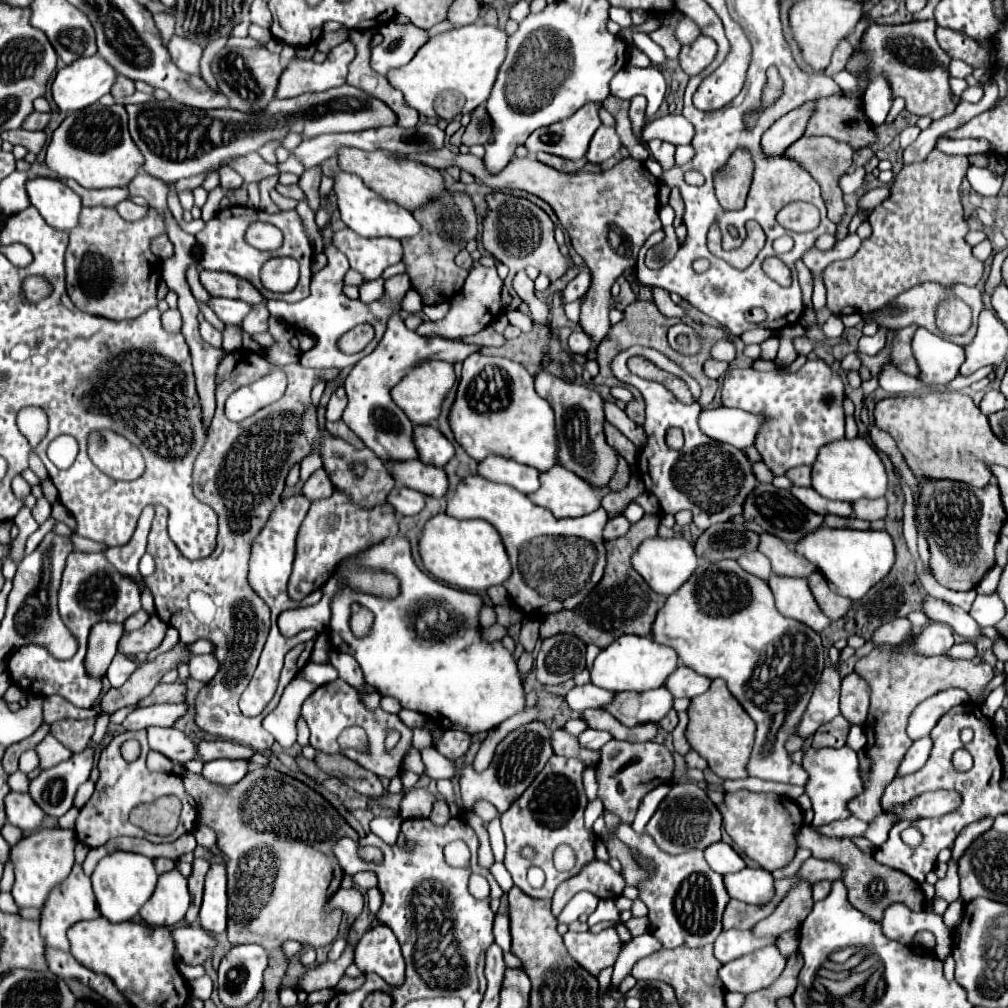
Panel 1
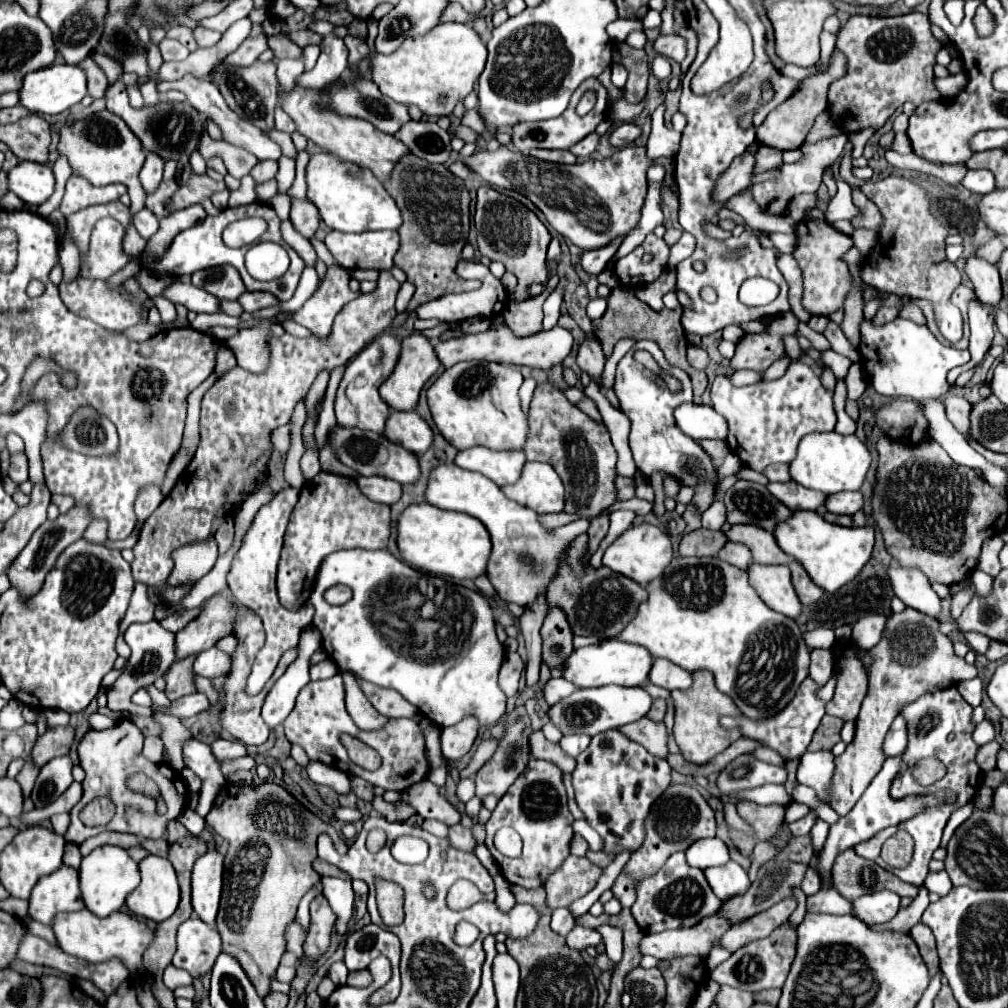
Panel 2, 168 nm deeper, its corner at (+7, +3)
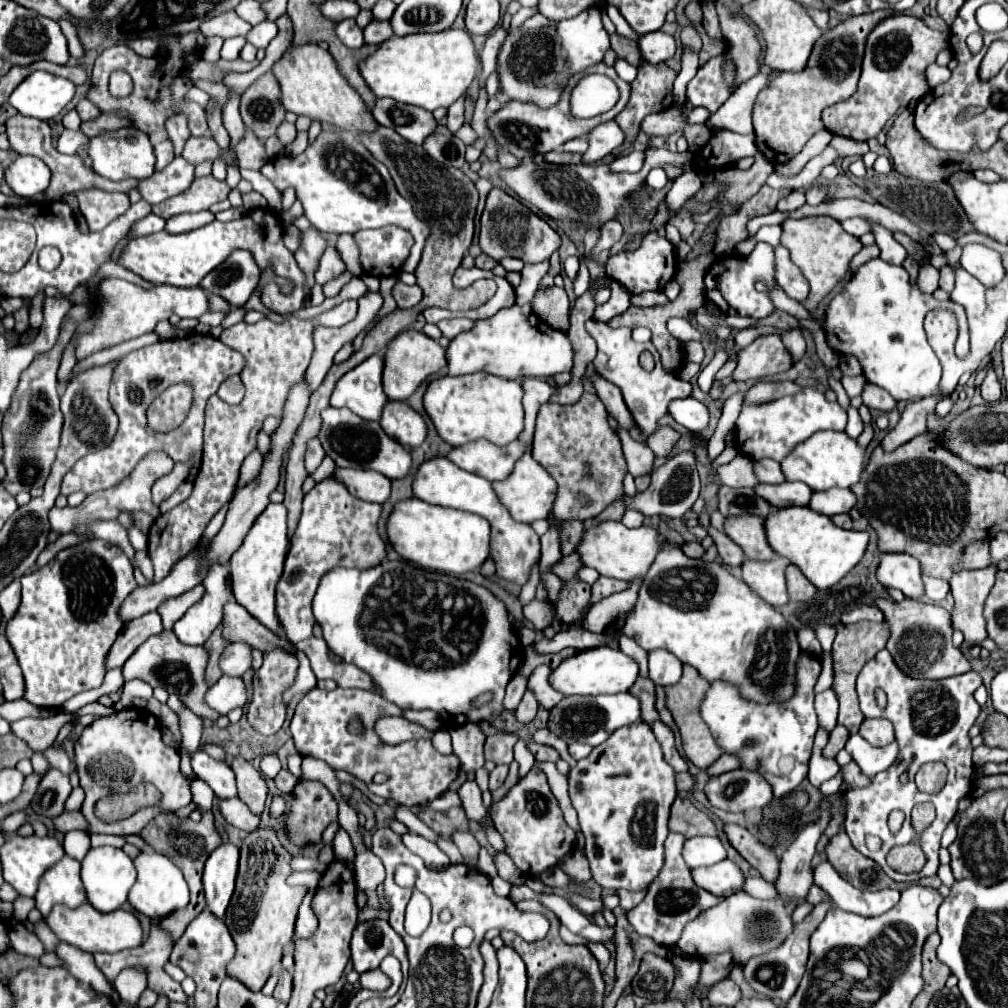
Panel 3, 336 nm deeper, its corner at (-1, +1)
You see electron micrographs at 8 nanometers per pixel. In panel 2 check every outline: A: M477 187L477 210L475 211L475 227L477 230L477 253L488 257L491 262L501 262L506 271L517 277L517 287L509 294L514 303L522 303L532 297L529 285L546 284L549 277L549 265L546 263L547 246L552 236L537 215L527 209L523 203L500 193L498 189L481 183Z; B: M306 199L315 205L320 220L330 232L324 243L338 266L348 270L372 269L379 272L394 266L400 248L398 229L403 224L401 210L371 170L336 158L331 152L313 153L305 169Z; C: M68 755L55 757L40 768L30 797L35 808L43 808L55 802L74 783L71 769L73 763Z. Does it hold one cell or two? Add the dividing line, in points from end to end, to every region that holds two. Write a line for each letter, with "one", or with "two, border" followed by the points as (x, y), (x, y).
A: one
B: two, border (330, 230), (335, 229), (345, 232), (358, 232), (369, 229), (397, 230)
C: one

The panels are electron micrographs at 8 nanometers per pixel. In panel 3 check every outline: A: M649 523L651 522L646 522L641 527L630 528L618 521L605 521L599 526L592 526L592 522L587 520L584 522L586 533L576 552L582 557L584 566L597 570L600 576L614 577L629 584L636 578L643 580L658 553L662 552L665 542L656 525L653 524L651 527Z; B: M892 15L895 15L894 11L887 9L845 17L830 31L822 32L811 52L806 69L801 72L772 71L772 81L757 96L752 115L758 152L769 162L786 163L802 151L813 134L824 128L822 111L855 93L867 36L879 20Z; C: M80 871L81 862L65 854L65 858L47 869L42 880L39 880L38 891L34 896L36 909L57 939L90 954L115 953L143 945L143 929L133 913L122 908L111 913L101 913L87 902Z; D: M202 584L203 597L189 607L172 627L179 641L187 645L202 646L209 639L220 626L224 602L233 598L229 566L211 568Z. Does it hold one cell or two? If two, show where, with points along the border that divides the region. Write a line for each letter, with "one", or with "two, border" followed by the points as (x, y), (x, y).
A: one
B: one
C: two, border (87, 902), (76, 908), (57, 904), (44, 918)
D: one

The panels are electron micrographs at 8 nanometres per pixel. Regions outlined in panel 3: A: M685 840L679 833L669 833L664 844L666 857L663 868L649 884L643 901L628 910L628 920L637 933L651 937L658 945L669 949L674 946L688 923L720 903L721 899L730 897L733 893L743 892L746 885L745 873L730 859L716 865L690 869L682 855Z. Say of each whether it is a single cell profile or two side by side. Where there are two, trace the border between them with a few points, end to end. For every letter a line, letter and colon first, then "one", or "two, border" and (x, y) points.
A: two, border (692, 869), (693, 879), (701, 887), (712, 892), (720, 899)

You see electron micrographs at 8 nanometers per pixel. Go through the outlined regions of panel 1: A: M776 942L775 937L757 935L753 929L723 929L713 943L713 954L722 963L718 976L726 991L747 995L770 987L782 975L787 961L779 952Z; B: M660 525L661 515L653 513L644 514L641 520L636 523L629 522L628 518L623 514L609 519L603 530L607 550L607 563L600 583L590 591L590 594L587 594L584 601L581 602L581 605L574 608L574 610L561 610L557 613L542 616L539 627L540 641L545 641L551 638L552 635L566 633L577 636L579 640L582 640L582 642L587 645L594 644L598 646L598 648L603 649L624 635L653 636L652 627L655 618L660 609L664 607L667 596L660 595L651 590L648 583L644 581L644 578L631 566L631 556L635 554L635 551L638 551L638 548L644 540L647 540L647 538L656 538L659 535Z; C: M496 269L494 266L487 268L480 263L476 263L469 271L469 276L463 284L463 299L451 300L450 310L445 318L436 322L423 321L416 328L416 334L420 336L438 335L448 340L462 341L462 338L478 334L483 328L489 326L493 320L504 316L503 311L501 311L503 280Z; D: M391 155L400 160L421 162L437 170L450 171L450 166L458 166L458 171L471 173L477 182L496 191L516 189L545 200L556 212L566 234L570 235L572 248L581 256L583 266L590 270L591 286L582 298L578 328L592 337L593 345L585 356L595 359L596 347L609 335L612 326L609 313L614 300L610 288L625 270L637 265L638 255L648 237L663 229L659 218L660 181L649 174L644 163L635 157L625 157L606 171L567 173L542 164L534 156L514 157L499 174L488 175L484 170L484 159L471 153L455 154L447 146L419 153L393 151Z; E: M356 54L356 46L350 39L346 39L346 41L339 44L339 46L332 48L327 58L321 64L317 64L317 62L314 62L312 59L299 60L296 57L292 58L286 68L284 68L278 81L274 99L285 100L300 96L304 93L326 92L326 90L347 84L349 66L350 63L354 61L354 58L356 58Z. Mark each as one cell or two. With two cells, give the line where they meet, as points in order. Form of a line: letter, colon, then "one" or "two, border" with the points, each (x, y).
A: two, border (775, 944), (763, 946), (760, 949), (745, 953), (722, 965)
B: two, border (632, 523), (624, 534), (605, 541)
C: one
D: one
E: one

